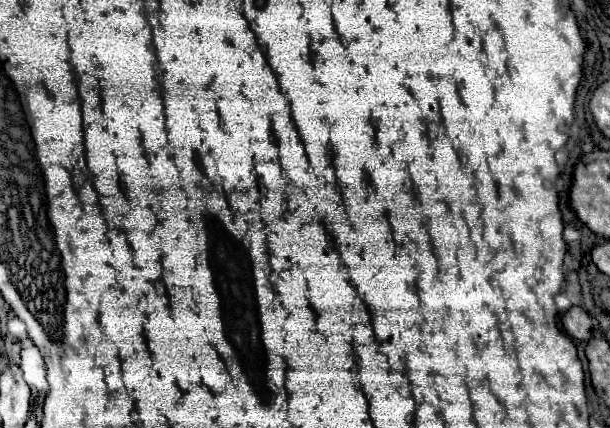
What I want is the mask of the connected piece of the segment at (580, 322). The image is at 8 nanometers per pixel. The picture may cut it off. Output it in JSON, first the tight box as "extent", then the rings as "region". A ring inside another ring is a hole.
{"extent":[561,306,593,340],"region":[[[573,306],[561,316],[563,328],[569,332],[569,336],[577,340],[589,340],[593,336],[593,318],[589,312],[585,312],[583,306]]]}

